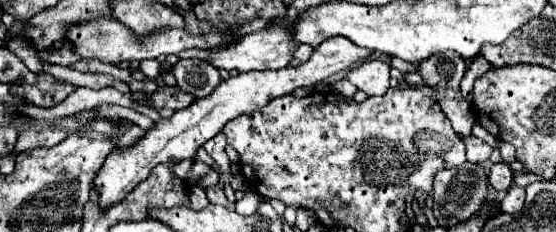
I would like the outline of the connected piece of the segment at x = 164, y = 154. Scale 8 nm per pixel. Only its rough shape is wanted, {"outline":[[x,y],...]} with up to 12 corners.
{"outline":[[334,36],[296,68],[244,72],[112,150],[92,186],[122,202],[158,164],[194,160],[226,122],[362,62]]}

